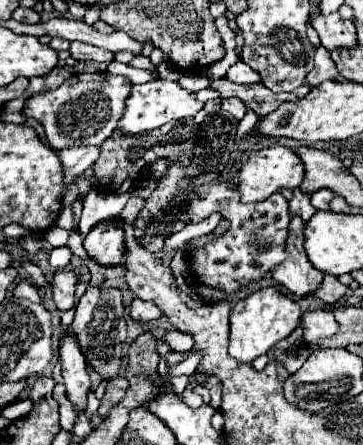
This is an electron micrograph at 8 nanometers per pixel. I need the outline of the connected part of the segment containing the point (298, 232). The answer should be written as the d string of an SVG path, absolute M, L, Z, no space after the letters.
M292 216L290 218L290 226L288 226L288 238L286 238L286 260L276 264L270 274L272 278L286 286L290 292L298 294L298 296L304 296L304 294L312 294L324 274L320 274L320 270L316 270L312 266L312 262L306 258L306 252L304 252L304 224L302 224L302 218L300 216Z

